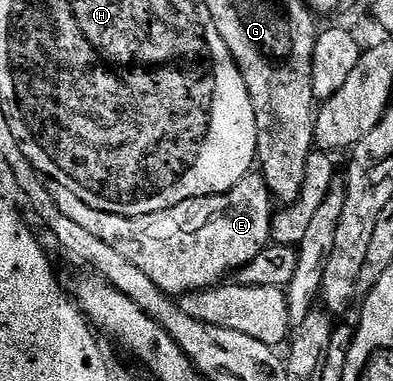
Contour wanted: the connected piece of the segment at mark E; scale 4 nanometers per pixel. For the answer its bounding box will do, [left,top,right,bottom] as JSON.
[46,172,273,296]

